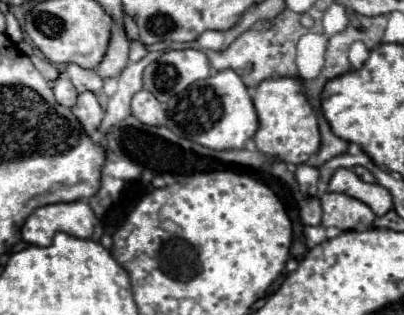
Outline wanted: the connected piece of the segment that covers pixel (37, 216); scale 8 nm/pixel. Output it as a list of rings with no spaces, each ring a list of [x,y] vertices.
[[[74,201],[38,207],[38,211],[26,219],[22,239],[26,243],[48,247],[58,231],[80,239],[90,239],[94,233],[94,211],[90,205],[86,201]]]

